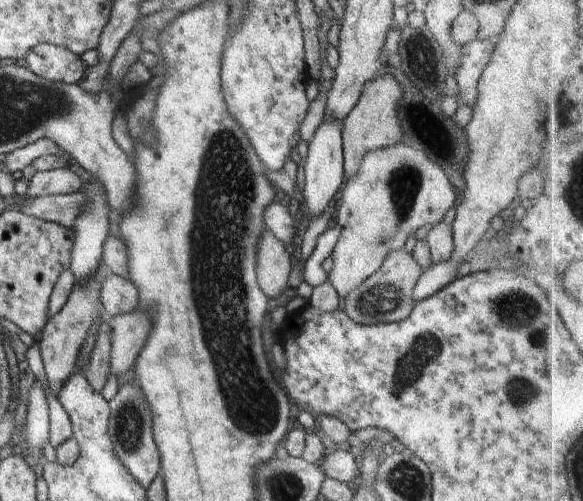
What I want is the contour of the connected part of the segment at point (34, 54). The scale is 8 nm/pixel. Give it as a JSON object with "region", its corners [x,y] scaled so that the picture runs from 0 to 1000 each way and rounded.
{"region":[[[67,88],[41,114],[45,134],[65,152],[93,164],[132,166],[144,154],[144,122],[117,98]]]}

